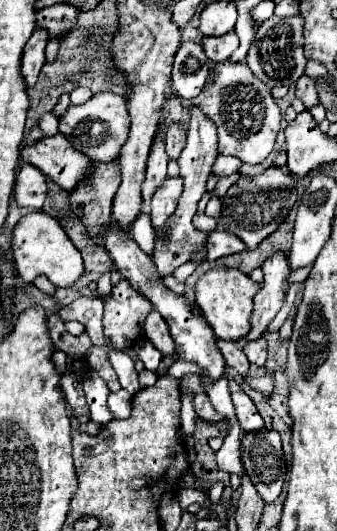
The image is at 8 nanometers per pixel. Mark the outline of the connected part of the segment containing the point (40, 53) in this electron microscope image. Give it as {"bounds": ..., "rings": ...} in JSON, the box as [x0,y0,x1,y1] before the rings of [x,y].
{"bounds":[22,27,48,87],"rings":[[[36,27],[36,31],[32,33],[32,37],[28,39],[26,47],[24,47],[24,55],[22,55],[22,75],[26,81],[26,87],[32,87],[38,79],[38,73],[42,69],[42,65],[46,63],[46,49],[48,43],[48,31],[42,27]]]}

